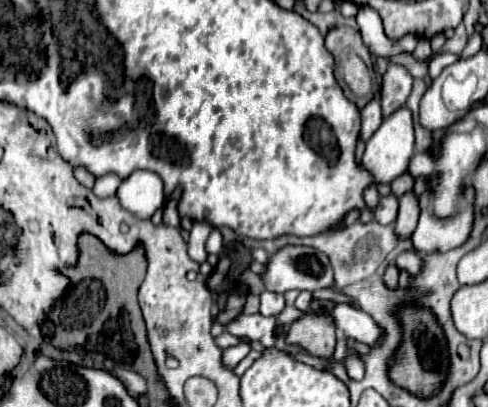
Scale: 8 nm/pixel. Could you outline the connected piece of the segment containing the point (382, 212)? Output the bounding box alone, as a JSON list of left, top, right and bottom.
[374,193,398,225]

